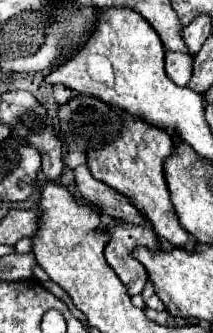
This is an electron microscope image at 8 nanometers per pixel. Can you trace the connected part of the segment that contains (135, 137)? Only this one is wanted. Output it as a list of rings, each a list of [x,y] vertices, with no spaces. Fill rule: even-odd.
[[[122,114],[122,120],[126,120],[126,128],[122,128],[122,136],[118,136],[114,144],[106,144],[106,148],[96,148],[94,152],[88,152],[86,164],[90,172],[96,176],[96,180],[106,182],[120,194],[128,196],[134,206],[146,214],[148,222],[154,226],[160,238],[168,240],[172,246],[192,250],[196,242],[180,226],[164,180],[164,160],[174,150],[172,136],[168,132],[158,132],[158,128],[150,128],[150,124],[142,124],[142,120],[134,120],[134,116],[128,114]]]

